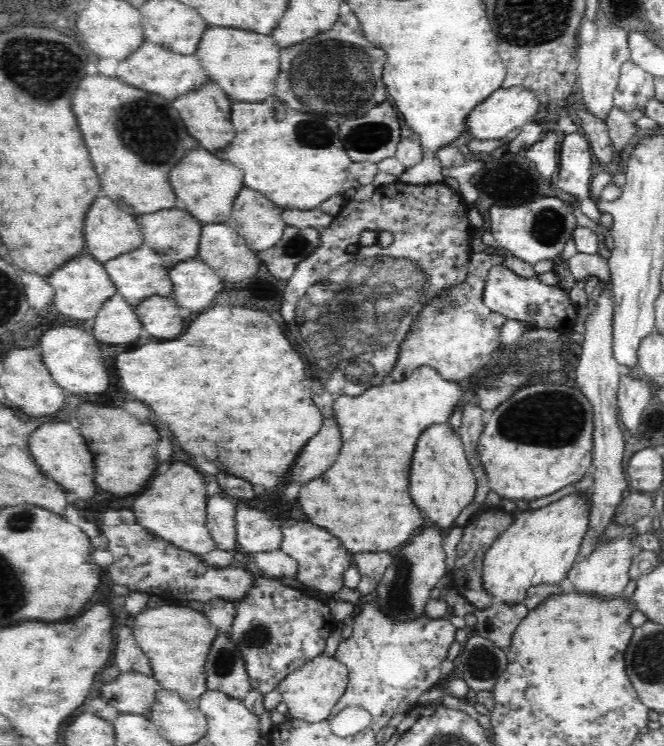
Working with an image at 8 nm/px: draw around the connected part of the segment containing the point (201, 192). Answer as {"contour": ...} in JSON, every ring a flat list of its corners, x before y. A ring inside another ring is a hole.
{"contour":[[204,148,186,152,186,156,170,170,170,184,176,192,177,207,186,209,202,225,227,223,235,197,245,186,240,168,226,164]]}

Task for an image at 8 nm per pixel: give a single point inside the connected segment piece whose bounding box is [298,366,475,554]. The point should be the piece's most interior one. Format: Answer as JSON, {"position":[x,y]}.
{"position":[368,485]}

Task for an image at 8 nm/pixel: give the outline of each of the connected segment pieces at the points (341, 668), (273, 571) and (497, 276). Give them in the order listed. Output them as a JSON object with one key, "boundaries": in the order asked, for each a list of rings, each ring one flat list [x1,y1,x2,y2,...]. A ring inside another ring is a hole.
{"boundaries":[[[319,654,311,658,301,669,295,669,277,686,282,693,282,700,287,704,291,718,299,721,328,721,333,714,334,705,340,700,347,687,347,668,334,657]],[[281,549,276,551,258,551,251,554,252,568,268,577,280,579,292,578,298,570,298,561,288,556]],[[500,265,494,266,488,272,483,294,483,305,492,313,504,315,507,319,526,322,531,327,565,332,578,328,582,314,577,304,571,300,569,293,562,286,546,285,536,277,532,279,521,278,507,267],[531,305,536,305,538,311,531,314,529,312]]]}

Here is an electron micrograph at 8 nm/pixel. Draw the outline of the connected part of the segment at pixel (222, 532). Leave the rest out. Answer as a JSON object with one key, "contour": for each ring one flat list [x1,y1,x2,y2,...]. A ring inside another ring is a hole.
{"contour":[[214,494,207,500,207,525,212,541,224,551,234,551,237,545,236,512,237,502,224,495]]}

